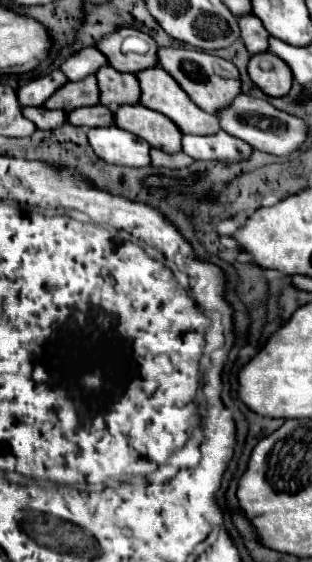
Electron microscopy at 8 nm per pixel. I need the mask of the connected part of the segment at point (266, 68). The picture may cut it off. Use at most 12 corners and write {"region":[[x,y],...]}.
{"region":[[273,53],[253,55],[249,75],[271,97],[293,85],[289,65]]}

